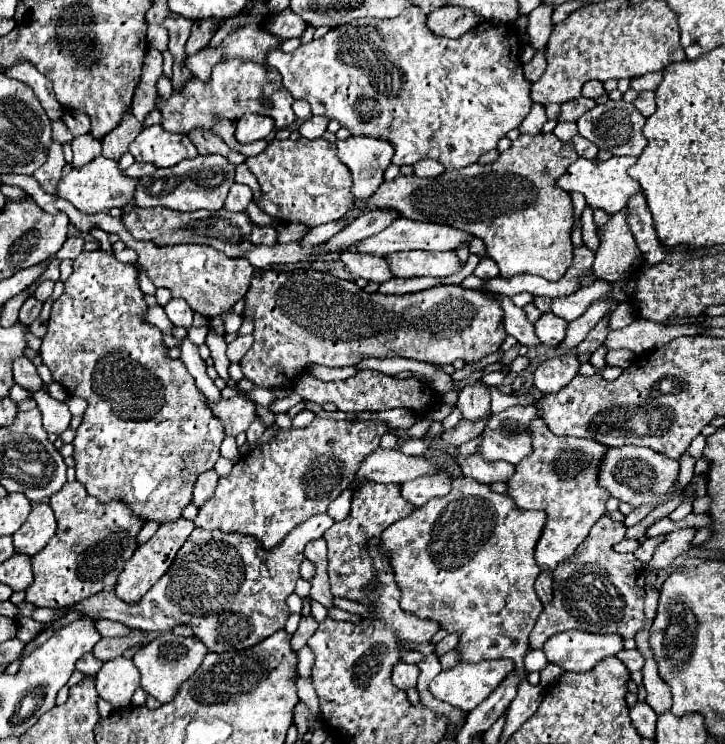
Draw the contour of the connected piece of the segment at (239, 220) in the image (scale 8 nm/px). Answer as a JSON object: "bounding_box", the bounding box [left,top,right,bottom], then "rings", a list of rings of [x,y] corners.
{"bounding_box":[122,205,252,257],"rings":[[[134,205],[128,213],[122,215],[122,223],[128,233],[132,233],[138,241],[154,241],[156,245],[178,245],[178,243],[202,243],[210,245],[228,257],[242,257],[250,251],[252,243],[248,239],[250,235],[250,217],[246,213],[230,213],[226,209],[218,209],[214,213],[210,211],[194,211],[194,213],[182,213],[182,211],[170,211],[166,207],[138,207]]]}

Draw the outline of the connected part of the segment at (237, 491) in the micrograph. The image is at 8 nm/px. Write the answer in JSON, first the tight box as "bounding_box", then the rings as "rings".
{"bounding_box":[194,417,388,549],"rings":[[[320,417],[304,429],[280,431],[274,441],[240,457],[232,473],[218,481],[214,497],[200,507],[194,523],[202,529],[252,535],[272,549],[290,529],[328,509],[328,503],[350,485],[362,457],[376,451],[380,437],[388,431],[378,421],[354,423],[328,417]]]}

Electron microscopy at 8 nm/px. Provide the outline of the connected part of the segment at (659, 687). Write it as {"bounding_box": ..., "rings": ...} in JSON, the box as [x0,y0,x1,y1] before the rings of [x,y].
{"bounding_box":[638,629,672,713],"rings":[[[648,629],[642,631],[638,635],[638,649],[642,649],[644,657],[646,657],[646,665],[642,669],[642,675],[644,675],[644,687],[648,691],[648,699],[646,703],[656,711],[656,713],[662,713],[666,709],[670,709],[672,705],[672,695],[670,695],[670,687],[666,685],[666,681],[658,675],[658,669],[656,669],[656,661],[650,653],[650,645],[648,645]]]}

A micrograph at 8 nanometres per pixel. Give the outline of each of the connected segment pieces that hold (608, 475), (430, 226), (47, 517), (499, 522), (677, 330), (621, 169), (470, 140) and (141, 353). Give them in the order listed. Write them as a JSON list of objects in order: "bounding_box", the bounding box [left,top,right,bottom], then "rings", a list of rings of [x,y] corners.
[{"bounding_box":[598,445,682,507],"rings":[[[626,445],[626,447],[608,447],[598,469],[598,485],[606,487],[612,497],[618,501],[630,503],[632,507],[638,505],[660,505],[682,491],[674,491],[674,485],[678,481],[680,465],[678,461],[672,461],[668,457],[662,457],[650,447],[636,447],[636,445]]]},{"bounding_box":[348,217,472,257],"rings":[[[398,217],[392,221],[392,225],[388,225],[382,233],[376,233],[374,237],[366,237],[362,241],[356,241],[354,245],[350,245],[348,249],[358,249],[358,253],[370,253],[370,255],[378,255],[378,257],[386,257],[394,251],[402,251],[402,249],[426,249],[426,251],[448,251],[448,249],[456,249],[462,243],[470,243],[472,235],[458,231],[454,227],[448,225],[438,225],[438,223],[422,223],[422,221],[410,221],[406,217]]]},{"bounding_box":[12,503,56,555],"rings":[[[36,503],[26,523],[12,535],[16,553],[36,555],[56,533],[56,517],[48,503]]]},{"bounding_box":[382,477,546,671],"rings":[[[458,477],[452,481],[450,495],[442,499],[430,499],[428,505],[416,509],[406,519],[396,521],[382,533],[382,549],[390,555],[396,581],[402,589],[400,607],[416,613],[418,617],[434,619],[448,633],[460,631],[462,661],[508,658],[514,661],[514,671],[524,671],[524,653],[528,649],[528,635],[534,629],[542,603],[534,593],[534,581],[540,573],[534,561],[534,549],[542,535],[546,513],[526,511],[514,505],[508,495],[494,493],[488,485],[482,485],[470,477]]]},{"bounding_box":[604,319,708,355],"rings":[[[636,319],[624,329],[610,331],[604,345],[608,349],[626,347],[630,351],[636,351],[636,355],[640,355],[640,353],[654,351],[656,347],[662,347],[680,335],[698,335],[704,331],[708,331],[708,327],[698,323],[690,323],[688,327],[688,325],[660,325],[654,321]]]},{"bounding_box":[556,157,640,213],"rings":[[[610,157],[608,161],[600,161],[600,159],[576,159],[568,171],[556,181],[556,185],[564,191],[578,191],[586,197],[586,203],[596,209],[604,209],[606,213],[618,213],[620,209],[626,207],[626,201],[640,191],[640,185],[636,181],[632,181],[626,175],[626,169],[630,165],[634,165],[636,157]]]},{"bounding_box":[266,7,532,171],"rings":[[[406,7],[398,17],[394,19],[370,19],[366,17],[366,21],[358,19],[358,21],[350,21],[350,25],[342,25],[342,27],[334,27],[330,29],[322,39],[312,39],[310,43],[300,45],[296,51],[292,53],[284,53],[284,51],[272,51],[266,61],[270,67],[278,69],[282,75],[282,85],[290,91],[290,95],[294,99],[304,99],[310,103],[312,107],[312,115],[322,115],[326,119],[336,119],[342,127],[346,127],[352,135],[366,135],[366,137],[376,137],[376,139],[386,139],[392,143],[392,147],[398,151],[398,167],[400,165],[414,165],[422,159],[436,159],[440,161],[448,171],[452,169],[460,169],[466,167],[470,163],[476,163],[478,157],[490,149],[496,149],[498,139],[502,139],[510,129],[516,129],[522,119],[530,113],[532,109],[532,99],[530,99],[530,81],[524,77],[522,71],[522,63],[518,59],[520,53],[520,37],[518,31],[514,27],[506,27],[506,25],[494,25],[490,21],[482,21],[478,27],[474,27],[472,31],[468,31],[464,37],[460,39],[444,39],[434,35],[428,25],[426,25],[426,15],[416,7]]]},{"bounding_box":[40,251,226,523],"rings":[[[84,251],[74,259],[74,271],[72,275],[66,279],[64,283],[64,293],[54,301],[52,305],[52,315],[48,321],[48,333],[42,339],[42,349],[40,349],[40,357],[42,361],[50,367],[52,377],[56,383],[62,383],[70,395],[82,397],[88,401],[88,409],[82,417],[82,425],[76,431],[74,437],[74,461],[76,461],[76,479],[86,487],[86,491],[94,497],[98,497],[98,501],[102,503],[110,503],[112,499],[124,501],[132,513],[136,517],[142,517],[142,521],[156,521],[156,523],[168,523],[168,521],[178,521],[182,517],[184,507],[192,501],[192,489],[194,483],[198,479],[200,473],[204,473],[206,469],[212,469],[214,463],[220,457],[220,443],[224,441],[226,433],[222,429],[222,423],[218,421],[218,417],[214,417],[214,413],[210,413],[210,407],[206,405],[206,397],[198,391],[194,377],[188,373],[186,365],[180,359],[170,359],[166,353],[166,345],[162,339],[162,333],[158,331],[158,327],[150,325],[148,321],[144,321],[148,305],[144,301],[144,293],[140,289],[138,283],[138,267],[132,263],[120,263],[112,251]]]}]

